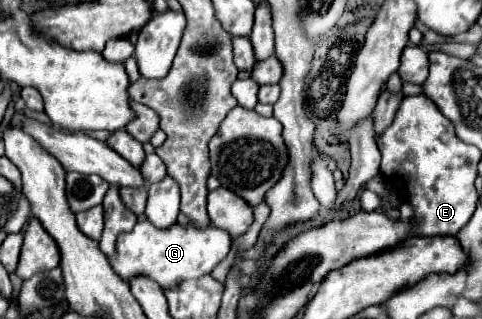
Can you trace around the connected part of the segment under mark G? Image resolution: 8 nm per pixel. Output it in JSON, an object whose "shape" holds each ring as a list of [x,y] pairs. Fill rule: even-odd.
{"shape":[[[149,220],[137,222],[135,228],[127,234],[121,234],[117,238],[117,260],[109,260],[113,270],[121,274],[125,280],[131,280],[133,276],[151,276],[159,286],[177,286],[181,280],[189,278],[201,278],[203,274],[209,274],[227,254],[231,248],[231,236],[229,232],[209,224],[205,228],[199,228],[191,222],[179,224],[175,222],[169,228],[155,228]]]}

